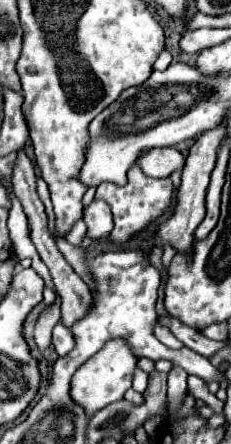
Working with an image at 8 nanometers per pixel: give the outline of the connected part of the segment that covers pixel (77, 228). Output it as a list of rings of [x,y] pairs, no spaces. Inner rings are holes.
[[[80,219],[79,221],[76,222],[76,224],[73,225],[72,229],[65,236],[65,238],[71,245],[75,247],[80,247],[82,239],[86,235],[86,232],[87,232],[87,226],[84,220]]]

